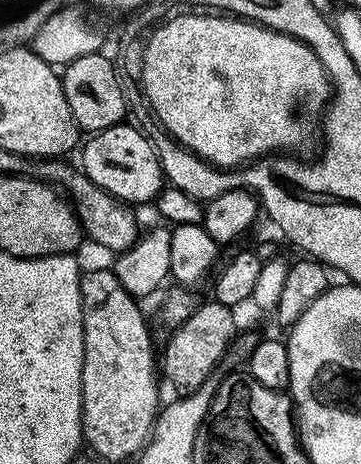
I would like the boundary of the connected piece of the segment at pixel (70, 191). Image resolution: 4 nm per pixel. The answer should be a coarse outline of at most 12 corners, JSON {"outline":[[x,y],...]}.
{"outline":[[64,160],[45,177],[71,200],[83,235],[121,254],[139,237],[133,210]]}

